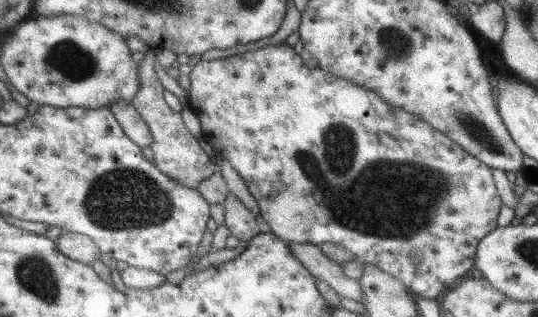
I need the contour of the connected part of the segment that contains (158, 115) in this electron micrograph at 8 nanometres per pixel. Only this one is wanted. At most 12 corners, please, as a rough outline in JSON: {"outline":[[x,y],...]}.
{"outline":[[155,57],[138,62],[131,104],[151,135],[154,166],[182,186],[214,171],[162,97]]}

